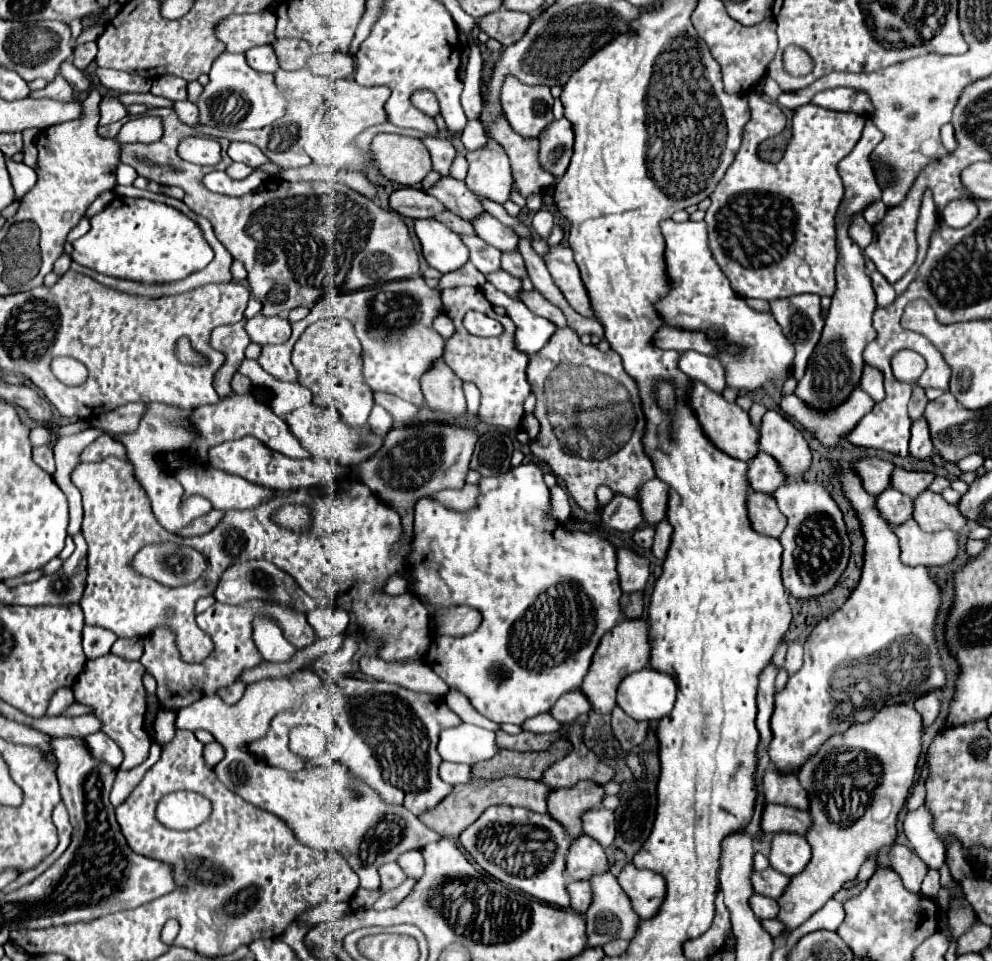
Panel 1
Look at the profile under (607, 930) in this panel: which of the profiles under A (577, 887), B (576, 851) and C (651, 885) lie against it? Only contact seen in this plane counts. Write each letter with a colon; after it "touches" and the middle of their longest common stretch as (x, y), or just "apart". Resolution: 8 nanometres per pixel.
A: touches (592, 896)
B: touches (598, 874)
C: touches (628, 897)

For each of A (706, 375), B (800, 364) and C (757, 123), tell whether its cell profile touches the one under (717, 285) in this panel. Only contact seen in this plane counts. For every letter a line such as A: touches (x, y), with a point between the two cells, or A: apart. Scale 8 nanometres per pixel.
A: touches (725, 370)
B: touches (786, 337)
C: touches (719, 263)

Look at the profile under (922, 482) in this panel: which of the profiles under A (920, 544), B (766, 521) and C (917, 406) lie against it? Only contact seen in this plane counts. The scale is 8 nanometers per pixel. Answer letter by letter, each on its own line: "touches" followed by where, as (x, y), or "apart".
A: apart
B: apart
C: apart

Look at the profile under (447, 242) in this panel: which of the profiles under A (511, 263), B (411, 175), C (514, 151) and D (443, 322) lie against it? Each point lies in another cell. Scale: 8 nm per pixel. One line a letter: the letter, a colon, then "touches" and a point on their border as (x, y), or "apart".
A: apart
B: apart
C: apart
D: apart

